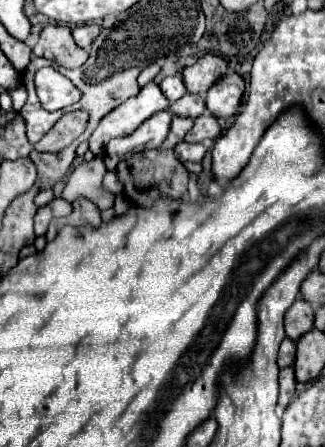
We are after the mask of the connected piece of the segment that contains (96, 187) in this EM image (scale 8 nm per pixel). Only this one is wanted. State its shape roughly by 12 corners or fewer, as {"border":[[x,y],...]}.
{"border":[[102,156],[82,162],[70,174],[62,198],[88,198],[100,212],[114,204],[102,190]]}

